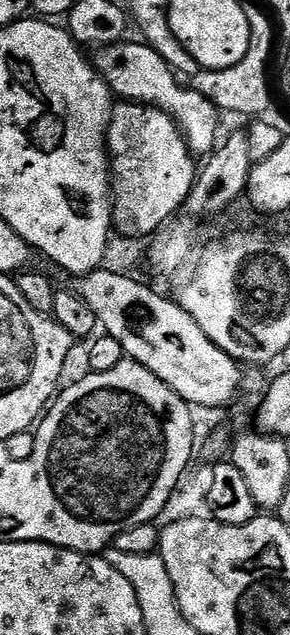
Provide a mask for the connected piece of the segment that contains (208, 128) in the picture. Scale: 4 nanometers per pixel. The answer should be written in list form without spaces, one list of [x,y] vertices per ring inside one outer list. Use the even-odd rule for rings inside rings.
[[[124,40],[115,42],[112,46],[96,49],[94,54],[94,68],[105,79],[107,87],[111,89],[116,99],[123,102],[137,102],[144,106],[156,106],[159,110],[164,110],[179,125],[179,130],[192,154],[207,156],[215,149],[221,138],[220,111],[208,98],[201,96],[201,92],[191,89],[190,85],[184,83],[182,86],[179,83],[182,81],[175,71],[153,47],[142,40],[136,42]]]

